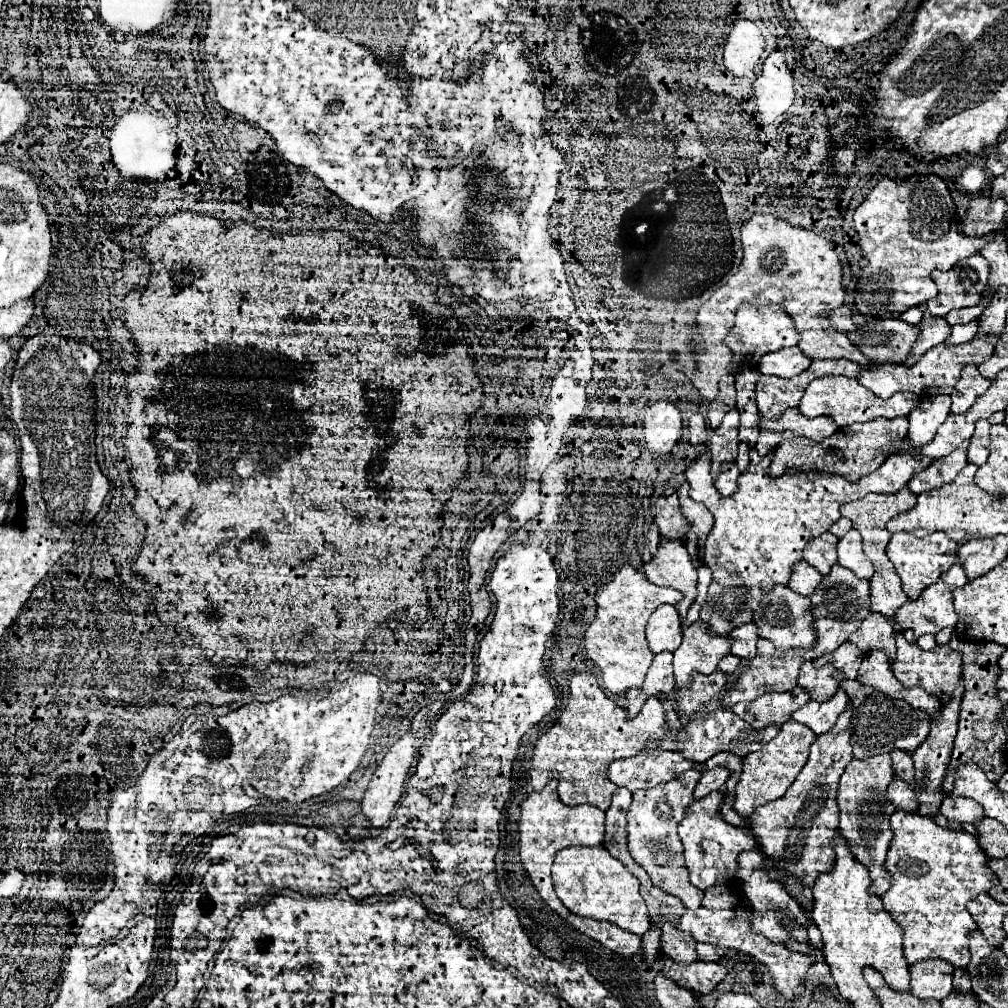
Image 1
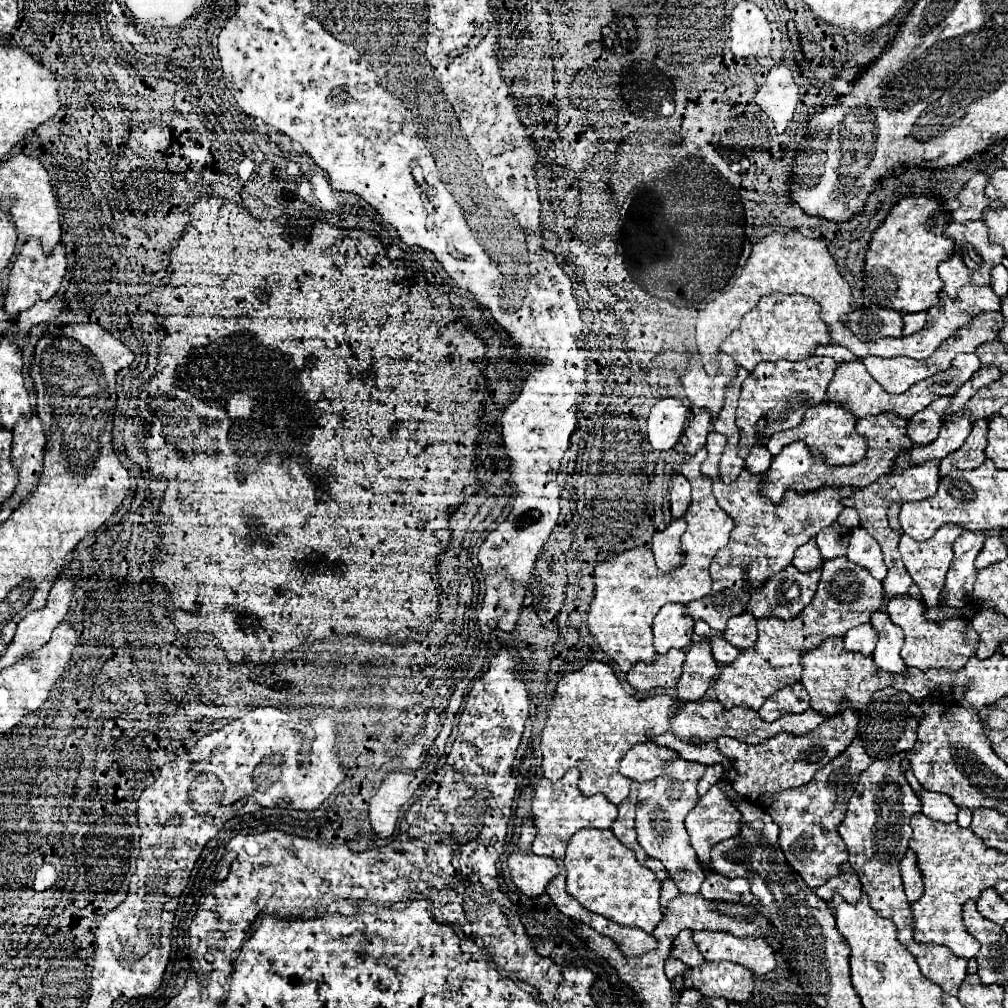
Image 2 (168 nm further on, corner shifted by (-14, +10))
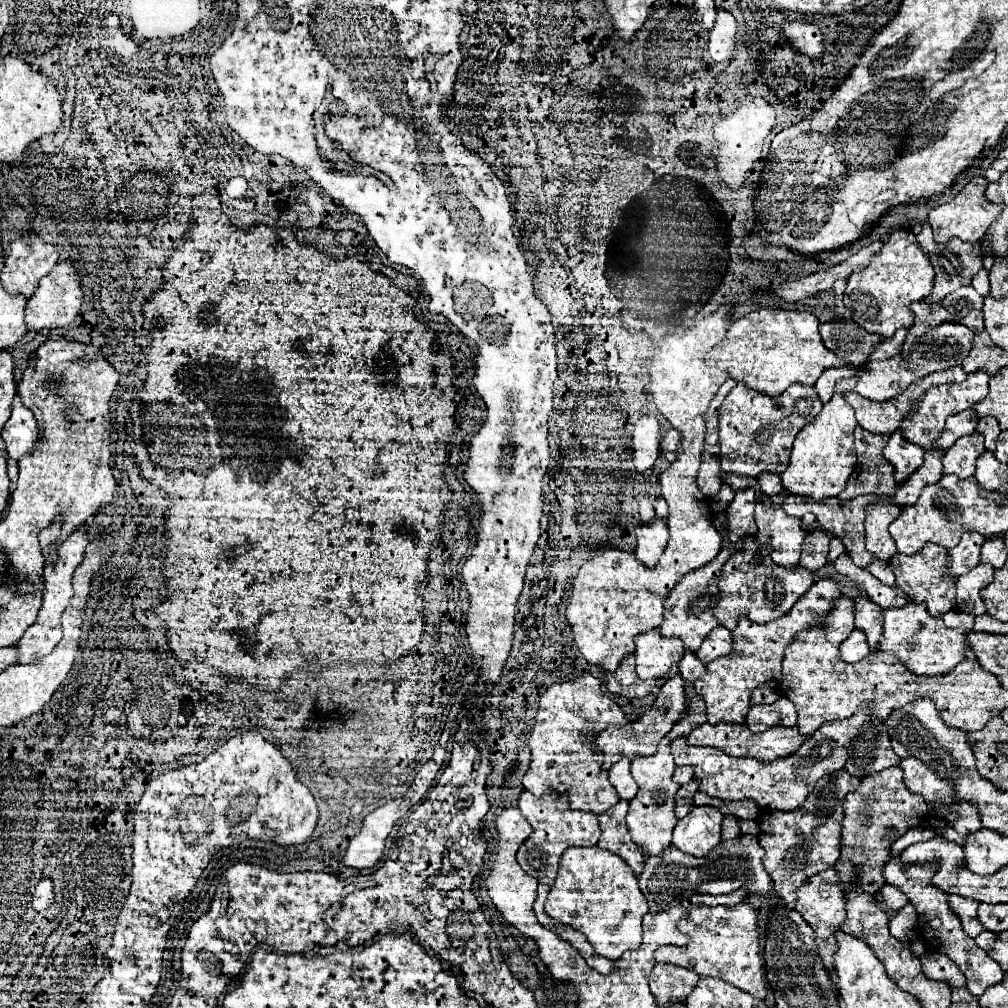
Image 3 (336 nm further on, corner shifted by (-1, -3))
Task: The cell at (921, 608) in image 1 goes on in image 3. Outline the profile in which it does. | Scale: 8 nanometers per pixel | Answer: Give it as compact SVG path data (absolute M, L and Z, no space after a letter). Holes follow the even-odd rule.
M965 533L961 543L953 549L947 549L947 575L959 577L973 569L979 563L979 549L985 537L979 533Z

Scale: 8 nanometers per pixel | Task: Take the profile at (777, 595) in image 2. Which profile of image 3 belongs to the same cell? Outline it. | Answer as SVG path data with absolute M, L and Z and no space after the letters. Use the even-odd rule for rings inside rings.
M749 537L741 545L741 549L731 553L729 561L723 567L723 573L719 579L721 601L715 607L715 617L729 631L737 627L741 617L747 617L753 623L767 623L767 621L783 617L785 613L791 611L797 599L815 583L815 577L809 569L795 567L795 571L787 571L785 567L775 567L771 559L755 561L757 551L759 551L759 545Z

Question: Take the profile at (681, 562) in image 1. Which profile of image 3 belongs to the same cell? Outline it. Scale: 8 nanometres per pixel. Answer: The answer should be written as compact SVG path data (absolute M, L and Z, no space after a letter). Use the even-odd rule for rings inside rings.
M657 519L653 523L641 525L635 531L637 535L637 549L635 549L635 557L645 563L647 567L655 567L659 563L659 557L663 555L667 541L669 541L669 529L667 523Z

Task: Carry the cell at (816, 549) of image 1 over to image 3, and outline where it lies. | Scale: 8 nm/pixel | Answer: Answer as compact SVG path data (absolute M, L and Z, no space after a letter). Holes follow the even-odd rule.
M813 529L807 533L803 541L799 565L809 571L819 571L823 565L827 565L827 553L829 553L829 535L823 529Z

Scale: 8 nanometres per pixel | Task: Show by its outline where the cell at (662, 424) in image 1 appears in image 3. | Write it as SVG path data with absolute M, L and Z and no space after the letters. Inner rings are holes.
M655 415L641 417L633 427L633 465L637 473L643 473L653 467L655 459L659 457L661 445L661 423Z

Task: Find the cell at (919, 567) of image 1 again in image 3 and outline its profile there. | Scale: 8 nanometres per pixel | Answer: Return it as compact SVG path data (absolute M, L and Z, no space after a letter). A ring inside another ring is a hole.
M927 543L919 553L915 555L893 555L889 561L895 579L897 579L897 587L915 603L925 603L929 615L939 617L951 609L955 609L955 579L947 579L947 573L943 571L943 567L947 565L947 553L943 547Z

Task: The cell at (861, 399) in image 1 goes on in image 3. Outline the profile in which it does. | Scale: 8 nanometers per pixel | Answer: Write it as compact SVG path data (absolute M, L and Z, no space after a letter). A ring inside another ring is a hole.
M955 365L951 369L927 375L925 379L921 379L919 383L913 383L911 387L907 387L907 391L903 391L901 395L897 395L895 399L891 399L887 403L873 403L873 401L869 401L869 399L865 399L865 397L861 397L859 393L853 393L853 391L845 393L845 401L855 409L857 423L863 429L867 429L871 433L893 433L901 427L901 423L907 419L907 415L913 415L913 411L919 411L919 403L921 403L921 397L925 395L925 391L929 391L931 387L939 387L943 383L961 383L965 377L967 377L967 373L963 373L961 365Z

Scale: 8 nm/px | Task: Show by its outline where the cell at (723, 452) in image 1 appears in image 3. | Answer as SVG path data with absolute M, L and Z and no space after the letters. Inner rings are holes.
M737 383L725 397L719 413L719 443L721 443L721 467L725 473L757 477L763 471L783 473L789 463L789 451L793 439L803 425L819 415L821 399L815 385L793 383L777 397L753 391L745 383Z

